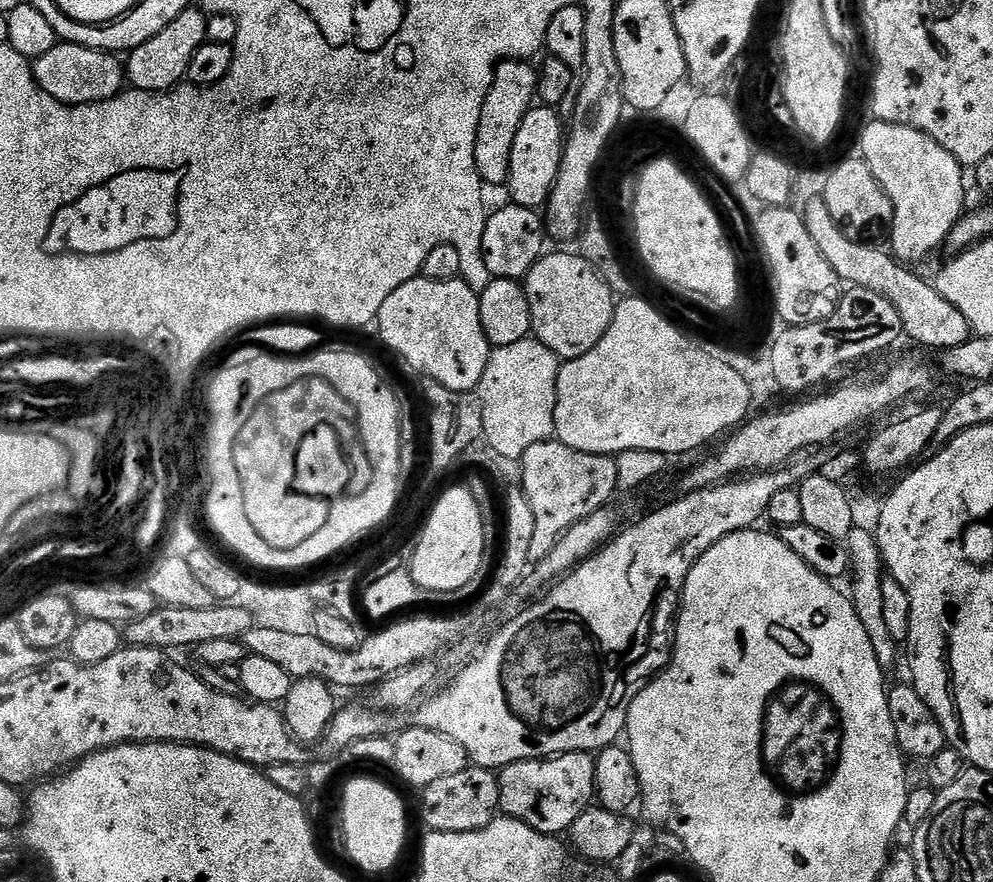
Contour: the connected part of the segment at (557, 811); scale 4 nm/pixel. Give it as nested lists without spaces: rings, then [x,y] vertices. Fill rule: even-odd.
[[[567,752],[542,760],[523,760],[499,769],[499,811],[515,820],[526,822],[539,832],[549,834],[567,833],[578,817],[588,810],[594,800],[596,783],[591,752]]]

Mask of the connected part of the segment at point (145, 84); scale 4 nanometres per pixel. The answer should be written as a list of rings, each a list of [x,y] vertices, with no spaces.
[[[199,7],[186,9],[162,34],[154,34],[150,42],[142,42],[126,56],[126,80],[138,92],[170,92],[187,77],[190,58],[208,39],[207,22],[209,17]]]

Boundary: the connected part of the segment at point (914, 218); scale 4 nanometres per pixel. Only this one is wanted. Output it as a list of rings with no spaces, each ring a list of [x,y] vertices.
[[[873,119],[860,136],[860,152],[868,169],[894,206],[891,255],[908,266],[945,247],[948,235],[965,211],[965,169],[934,138],[901,124]]]

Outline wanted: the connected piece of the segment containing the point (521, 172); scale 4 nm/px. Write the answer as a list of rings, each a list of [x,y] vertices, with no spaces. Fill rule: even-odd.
[[[529,110],[526,118],[522,118],[522,126],[518,126],[518,134],[514,138],[514,150],[510,154],[510,174],[508,175],[508,183],[506,191],[509,192],[511,203],[518,206],[526,206],[527,208],[543,209],[548,203],[548,195],[552,193],[554,182],[558,178],[558,170],[560,163],[564,157],[564,141],[566,139],[565,121],[560,121],[559,111],[556,110],[540,110],[544,112],[536,112],[537,110]]]

